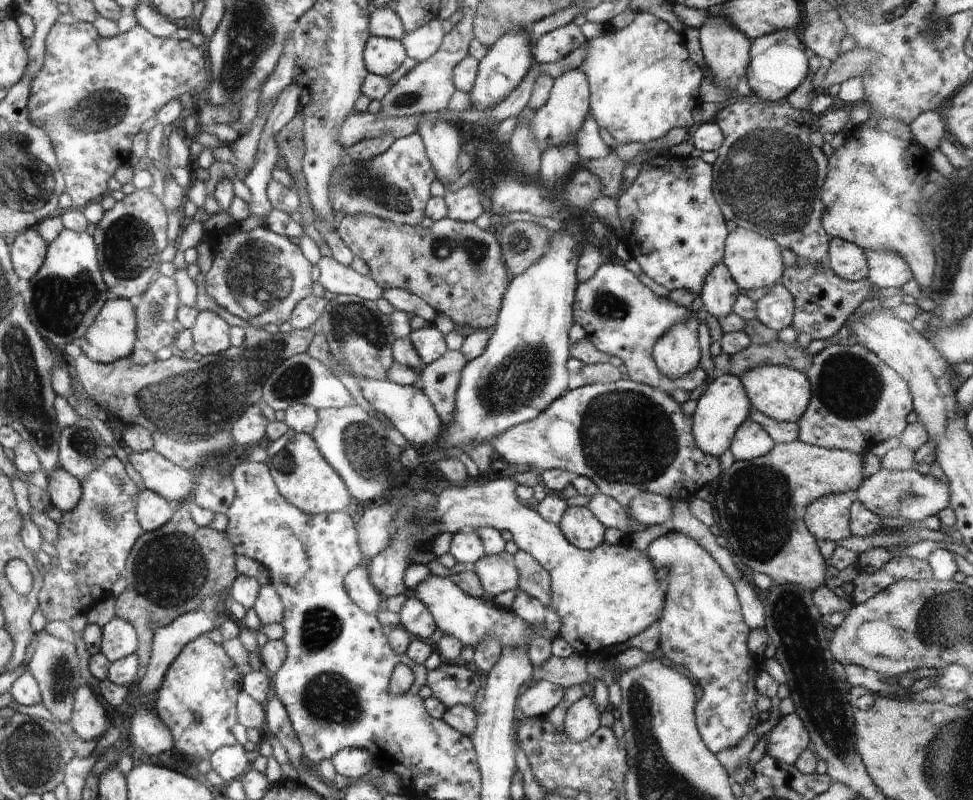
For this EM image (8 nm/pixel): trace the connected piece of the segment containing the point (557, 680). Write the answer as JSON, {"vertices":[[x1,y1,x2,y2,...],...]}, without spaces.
{"vertices":[[552,655,542,666,534,668,532,683,550,681,567,689,572,686,589,687,592,679,584,670,584,664,577,655,563,659]]}

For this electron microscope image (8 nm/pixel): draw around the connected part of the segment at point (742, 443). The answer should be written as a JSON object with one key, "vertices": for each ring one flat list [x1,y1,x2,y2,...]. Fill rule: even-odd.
{"vertices":[[749,416,732,441,730,452,736,461,754,461,755,458,763,457,775,448,775,440,757,422,752,422]]}

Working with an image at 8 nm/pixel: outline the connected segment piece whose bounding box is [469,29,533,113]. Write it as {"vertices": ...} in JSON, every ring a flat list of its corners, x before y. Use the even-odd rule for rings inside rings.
{"vertices":[[529,29,522,32,504,34,494,45,490,46,484,58,479,60,475,84,470,90,472,110,487,112,488,109,500,104,528,74,532,66,531,38,528,38]]}

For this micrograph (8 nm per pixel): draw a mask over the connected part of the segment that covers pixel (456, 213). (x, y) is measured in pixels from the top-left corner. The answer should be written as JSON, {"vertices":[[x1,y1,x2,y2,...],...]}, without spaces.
{"vertices":[[474,183,458,192,446,189,443,199,447,206,447,217,456,222,474,223,482,212,486,212,486,208,482,208,482,200]]}

